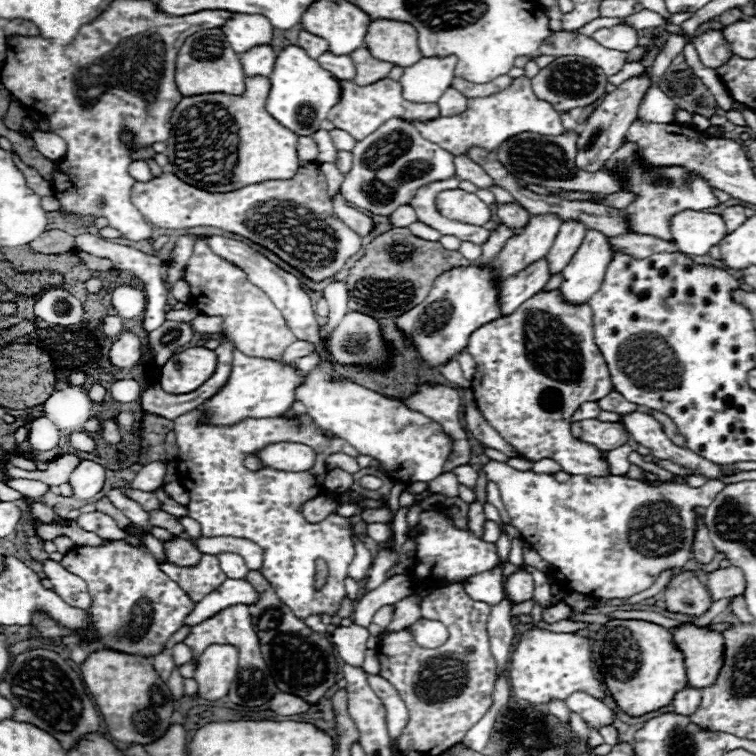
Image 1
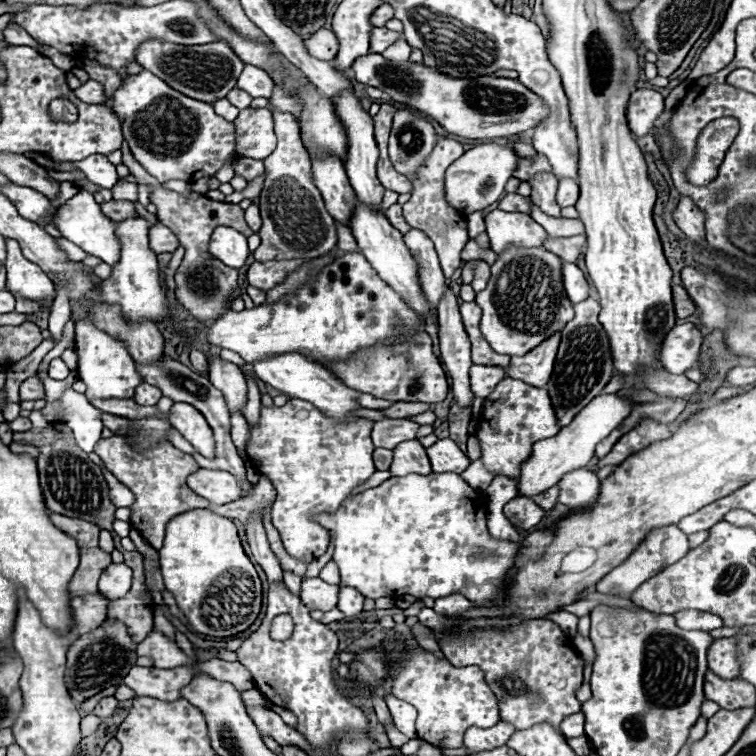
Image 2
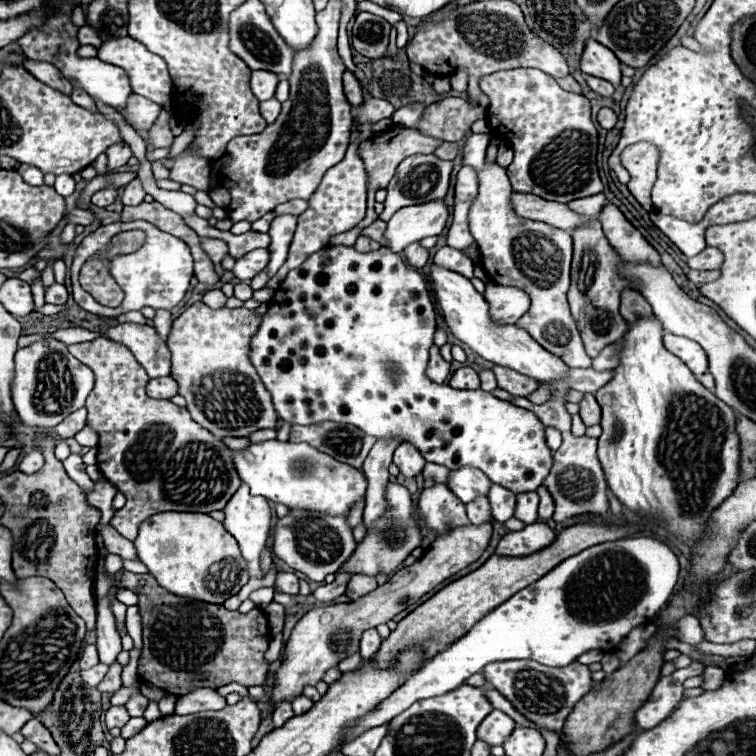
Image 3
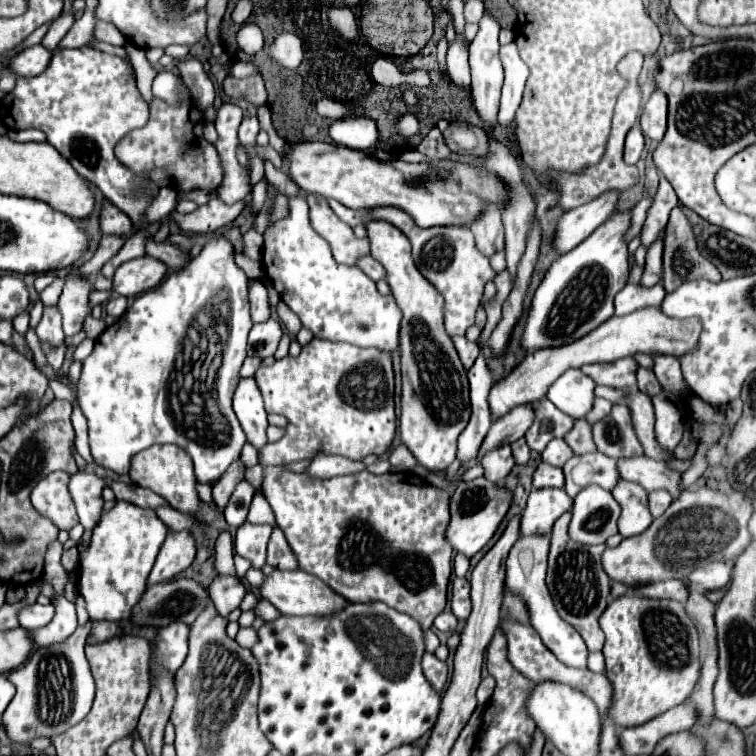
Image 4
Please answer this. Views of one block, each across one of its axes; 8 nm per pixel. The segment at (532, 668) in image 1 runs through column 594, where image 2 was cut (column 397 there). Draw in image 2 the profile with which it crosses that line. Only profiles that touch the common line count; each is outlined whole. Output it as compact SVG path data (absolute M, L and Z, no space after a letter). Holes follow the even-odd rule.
M414 646L406 650L406 658L400 668L402 670L392 684L392 694L418 710L418 738L438 748L460 748L462 736L470 726L490 728L500 722L498 700L486 684L484 672L476 666L454 668L448 660L438 660L434 654Z

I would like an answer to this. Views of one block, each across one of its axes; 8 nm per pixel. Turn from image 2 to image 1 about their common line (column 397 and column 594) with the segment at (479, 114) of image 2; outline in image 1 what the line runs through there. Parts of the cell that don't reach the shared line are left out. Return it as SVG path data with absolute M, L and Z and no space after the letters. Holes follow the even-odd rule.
M556 58L548 68L542 68L532 78L532 88L538 98L548 100L554 104L556 110L572 110L572 108L584 108L594 104L606 88L606 74L594 66L588 58Z

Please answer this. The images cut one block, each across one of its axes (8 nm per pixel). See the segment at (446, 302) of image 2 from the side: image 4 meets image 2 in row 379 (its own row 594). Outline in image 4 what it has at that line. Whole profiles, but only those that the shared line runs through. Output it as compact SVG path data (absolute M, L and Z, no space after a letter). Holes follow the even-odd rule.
M454 578L452 580L452 612L458 620L466 620L470 616L470 584L466 578Z

